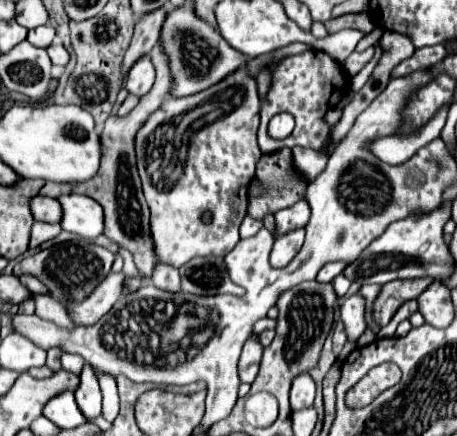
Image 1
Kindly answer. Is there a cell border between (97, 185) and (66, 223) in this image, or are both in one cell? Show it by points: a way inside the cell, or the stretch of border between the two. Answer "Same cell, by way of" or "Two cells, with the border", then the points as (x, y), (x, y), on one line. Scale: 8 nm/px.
Two cells, with the border (57, 198), (59, 195), (78, 193), (81, 195), (88, 195), (91, 199), (97, 201), (97, 203), (101, 205), (104, 213), (103, 237)

